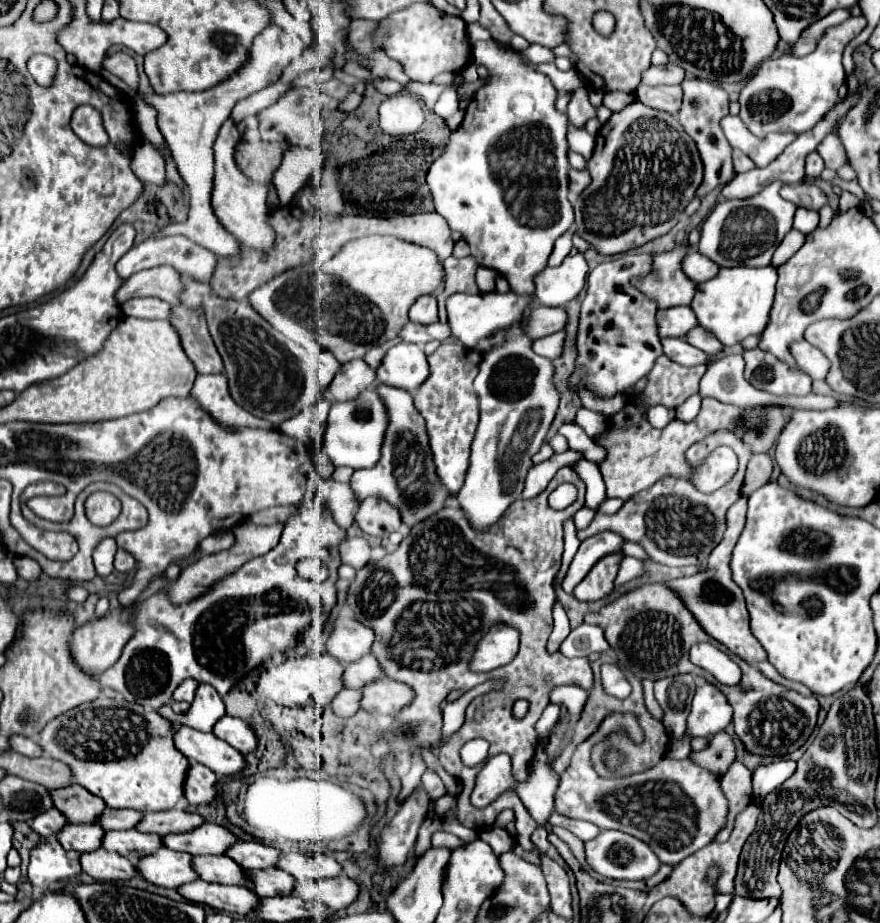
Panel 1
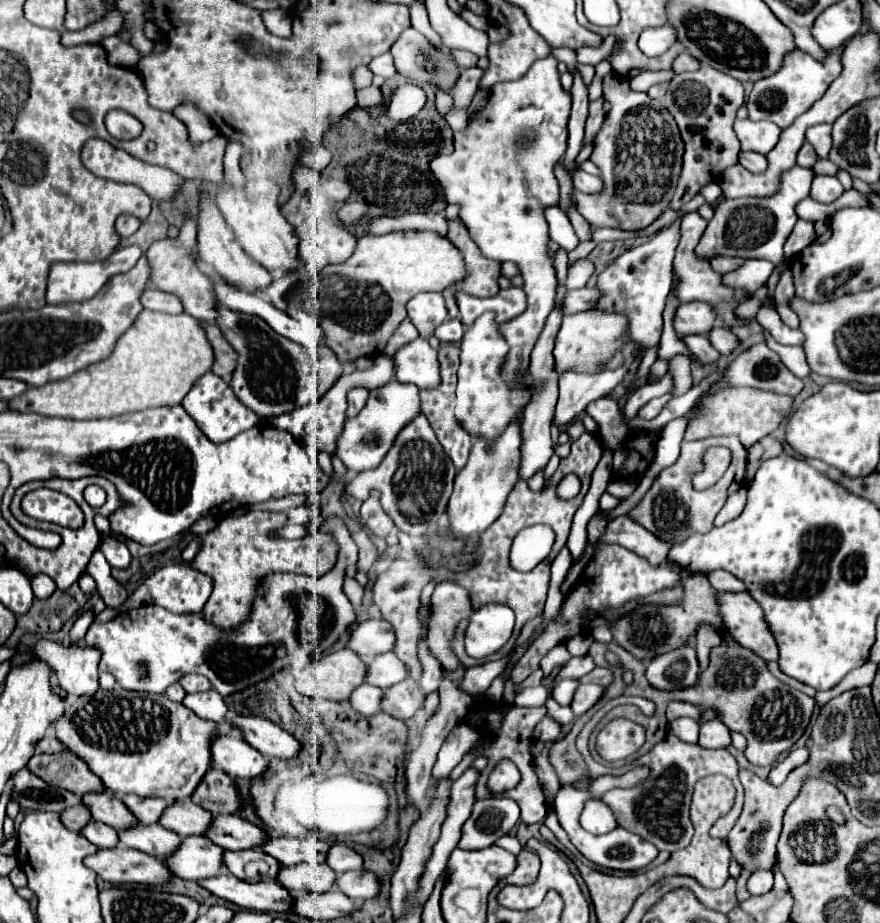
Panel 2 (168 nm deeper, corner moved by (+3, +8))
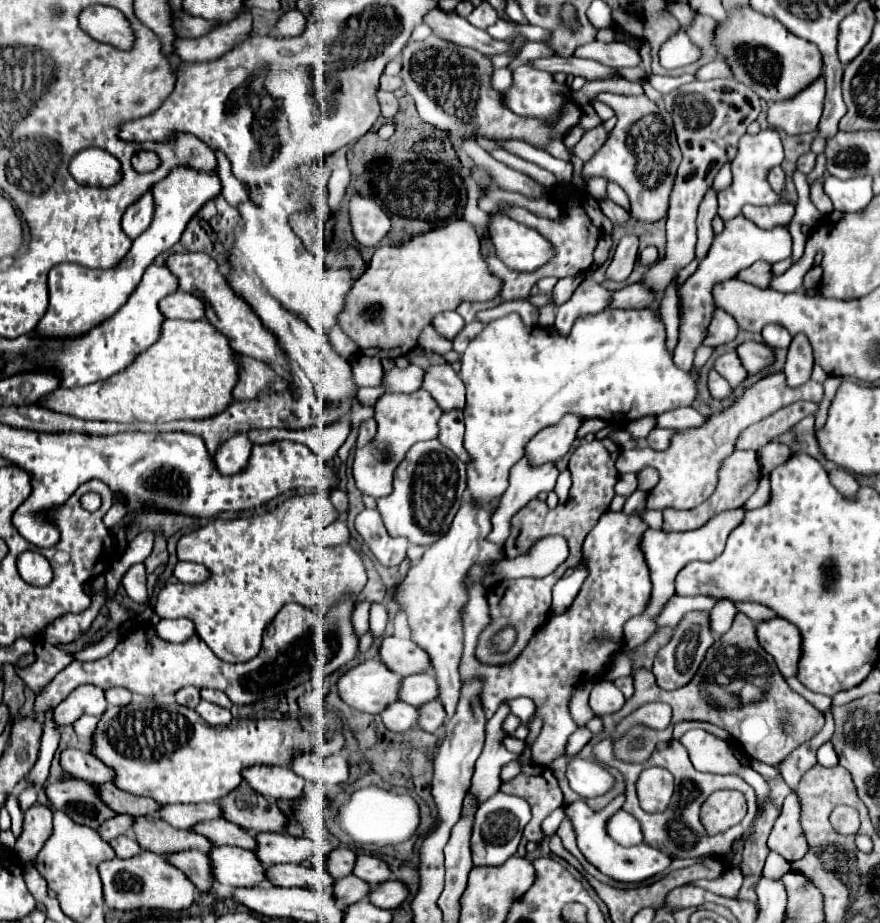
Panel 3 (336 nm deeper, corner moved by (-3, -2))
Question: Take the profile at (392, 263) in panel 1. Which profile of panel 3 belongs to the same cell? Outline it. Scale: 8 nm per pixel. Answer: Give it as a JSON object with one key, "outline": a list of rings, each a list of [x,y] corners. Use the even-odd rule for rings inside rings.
{"outline":[[[464,220],[450,222],[448,226],[434,228],[398,246],[380,246],[374,252],[366,272],[352,284],[350,292],[346,294],[344,310],[338,316],[338,326],[356,342],[360,354],[396,360],[406,356],[416,346],[418,334],[424,326],[430,324],[434,314],[442,310],[456,310],[462,302],[492,300],[498,294],[500,284],[502,282],[488,272],[480,256],[480,242],[474,228]]]}

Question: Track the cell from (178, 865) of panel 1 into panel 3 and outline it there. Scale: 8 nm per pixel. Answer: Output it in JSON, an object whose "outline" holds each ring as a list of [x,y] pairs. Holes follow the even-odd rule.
{"outline":[[[212,846],[208,852],[214,882],[228,886],[258,886],[264,882],[264,866],[252,850],[234,846]]]}

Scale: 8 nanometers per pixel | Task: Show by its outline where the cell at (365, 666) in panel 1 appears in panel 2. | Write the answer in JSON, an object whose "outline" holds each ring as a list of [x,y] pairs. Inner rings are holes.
{"outline":[[[386,652],[384,656],[376,656],[368,662],[368,684],[376,684],[378,688],[390,688],[402,682],[408,676],[408,668],[398,660],[394,652]]]}

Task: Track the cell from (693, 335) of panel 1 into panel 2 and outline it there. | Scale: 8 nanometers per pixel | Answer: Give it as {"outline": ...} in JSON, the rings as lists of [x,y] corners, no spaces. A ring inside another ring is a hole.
{"outline":[[[716,326],[716,328],[710,332],[708,338],[710,338],[712,346],[714,346],[720,354],[730,354],[730,352],[740,344],[740,340],[732,334],[732,330],[722,328],[722,326]]]}

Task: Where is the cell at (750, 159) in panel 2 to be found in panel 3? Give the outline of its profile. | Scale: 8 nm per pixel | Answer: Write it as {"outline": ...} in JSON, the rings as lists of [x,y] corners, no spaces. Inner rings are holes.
{"outline":[[[776,166],[774,170],[770,170],[768,182],[770,182],[770,186],[780,194],[780,192],[784,190],[784,170],[782,170],[780,166]]]}

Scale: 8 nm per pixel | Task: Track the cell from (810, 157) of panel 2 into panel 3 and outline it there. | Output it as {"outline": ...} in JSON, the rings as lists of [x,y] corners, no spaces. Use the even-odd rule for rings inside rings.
{"outline":[[[808,152],[808,154],[800,156],[800,160],[798,160],[798,170],[800,170],[802,174],[810,174],[810,172],[814,170],[814,164],[816,164],[816,154],[814,154],[814,152]]]}

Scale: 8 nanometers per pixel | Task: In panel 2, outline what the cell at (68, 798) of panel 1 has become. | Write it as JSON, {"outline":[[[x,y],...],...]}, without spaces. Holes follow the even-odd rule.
{"outline":[[[100,792],[100,796],[84,796],[82,804],[88,804],[88,808],[92,808],[94,820],[104,822],[104,824],[116,828],[118,832],[140,824],[138,818],[126,808],[126,804],[118,798],[114,798],[112,794]]]}

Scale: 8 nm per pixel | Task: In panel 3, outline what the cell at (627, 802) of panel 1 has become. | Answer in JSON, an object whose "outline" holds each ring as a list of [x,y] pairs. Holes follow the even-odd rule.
{"outline":[[[610,736],[600,740],[600,742],[596,742],[592,746],[592,754],[594,754],[594,758],[598,762],[616,768],[624,776],[624,782],[626,782],[626,802],[624,802],[622,810],[626,810],[628,814],[634,814],[634,818],[638,818],[642,834],[644,834],[644,842],[654,846],[654,848],[658,848],[658,850],[662,850],[670,858],[698,858],[698,856],[704,856],[704,854],[724,856],[724,854],[728,854],[734,848],[734,842],[738,838],[742,838],[750,830],[750,826],[752,826],[752,822],[756,818],[758,806],[756,806],[754,788],[750,784],[746,784],[738,776],[702,774],[702,772],[694,770],[694,766],[690,764],[686,748],[678,740],[670,740],[670,742],[662,744],[662,746],[656,746],[656,750],[646,760],[646,764],[624,764],[620,760],[614,760],[614,756],[612,756],[612,738]],[[652,766],[662,766],[662,768],[666,768],[674,776],[674,796],[672,796],[668,808],[664,812],[654,812],[654,814],[644,812],[638,806],[638,796],[636,796],[636,788],[634,788],[634,784],[638,780],[638,774],[644,768],[652,768]],[[720,788],[740,790],[746,796],[746,802],[748,802],[748,816],[744,816],[744,820],[740,824],[736,824],[734,828],[730,828],[730,830],[726,830],[722,834],[716,834],[716,836],[708,836],[706,830],[700,824],[700,804],[706,800],[706,796],[710,796],[714,790],[720,790]]]}

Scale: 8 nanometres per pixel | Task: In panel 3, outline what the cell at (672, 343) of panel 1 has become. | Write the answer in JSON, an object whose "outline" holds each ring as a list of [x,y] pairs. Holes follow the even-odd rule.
{"outline":[[[728,352],[728,354],[722,354],[720,358],[716,358],[716,372],[728,380],[730,386],[738,386],[746,376],[748,372],[742,368],[738,356],[734,352]]]}

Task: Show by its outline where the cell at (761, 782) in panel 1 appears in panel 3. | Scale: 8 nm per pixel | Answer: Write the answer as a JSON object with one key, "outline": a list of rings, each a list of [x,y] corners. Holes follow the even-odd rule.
{"outline":[[[830,742],[820,746],[820,750],[818,750],[818,764],[822,764],[822,766],[836,766],[838,764],[838,756],[836,756],[836,752],[834,752]]]}

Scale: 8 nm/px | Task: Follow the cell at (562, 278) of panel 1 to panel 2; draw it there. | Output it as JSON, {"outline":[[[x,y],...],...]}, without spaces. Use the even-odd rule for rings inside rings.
{"outline":[[[588,258],[578,260],[578,262],[576,262],[574,266],[570,266],[570,270],[568,270],[566,288],[568,288],[568,290],[572,290],[572,288],[584,288],[592,274],[594,274],[594,264],[592,264]]]}

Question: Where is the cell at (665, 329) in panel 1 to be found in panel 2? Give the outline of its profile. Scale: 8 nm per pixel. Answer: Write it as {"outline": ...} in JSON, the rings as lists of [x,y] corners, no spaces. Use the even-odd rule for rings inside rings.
{"outline":[[[688,302],[680,304],[674,318],[674,328],[680,336],[688,336],[688,332],[710,332],[716,324],[716,312],[712,304],[706,302]]]}

